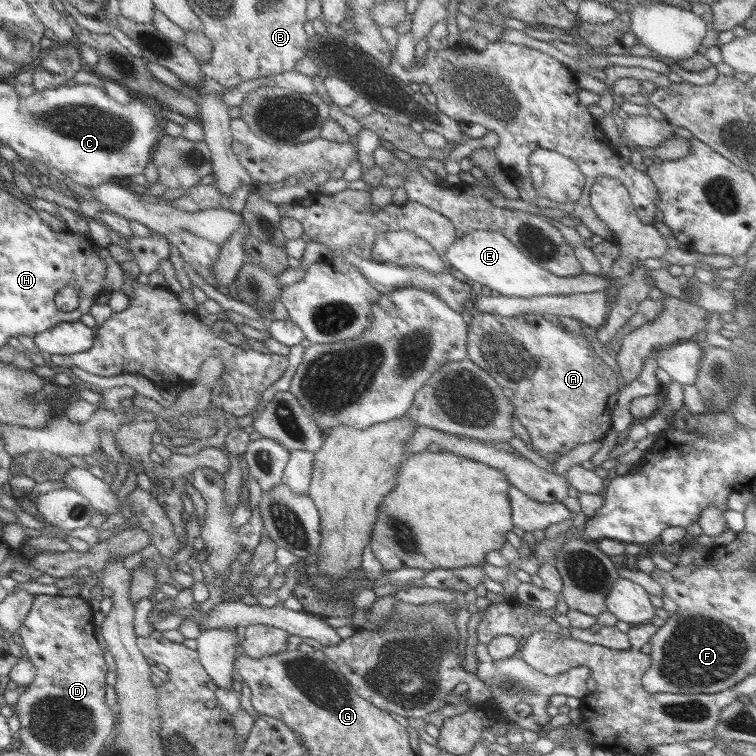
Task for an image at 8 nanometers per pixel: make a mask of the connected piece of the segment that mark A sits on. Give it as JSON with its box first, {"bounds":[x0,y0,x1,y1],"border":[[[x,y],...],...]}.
{"bounds":[467,312,619,464],"border":[[[475,312],[468,325],[467,357],[485,370],[500,386],[512,390],[513,416],[526,428],[536,453],[554,464],[556,454],[566,453],[578,444],[602,440],[611,429],[611,412],[617,403],[619,382],[610,366],[596,354],[582,335],[556,326],[539,314],[512,318]]]}

